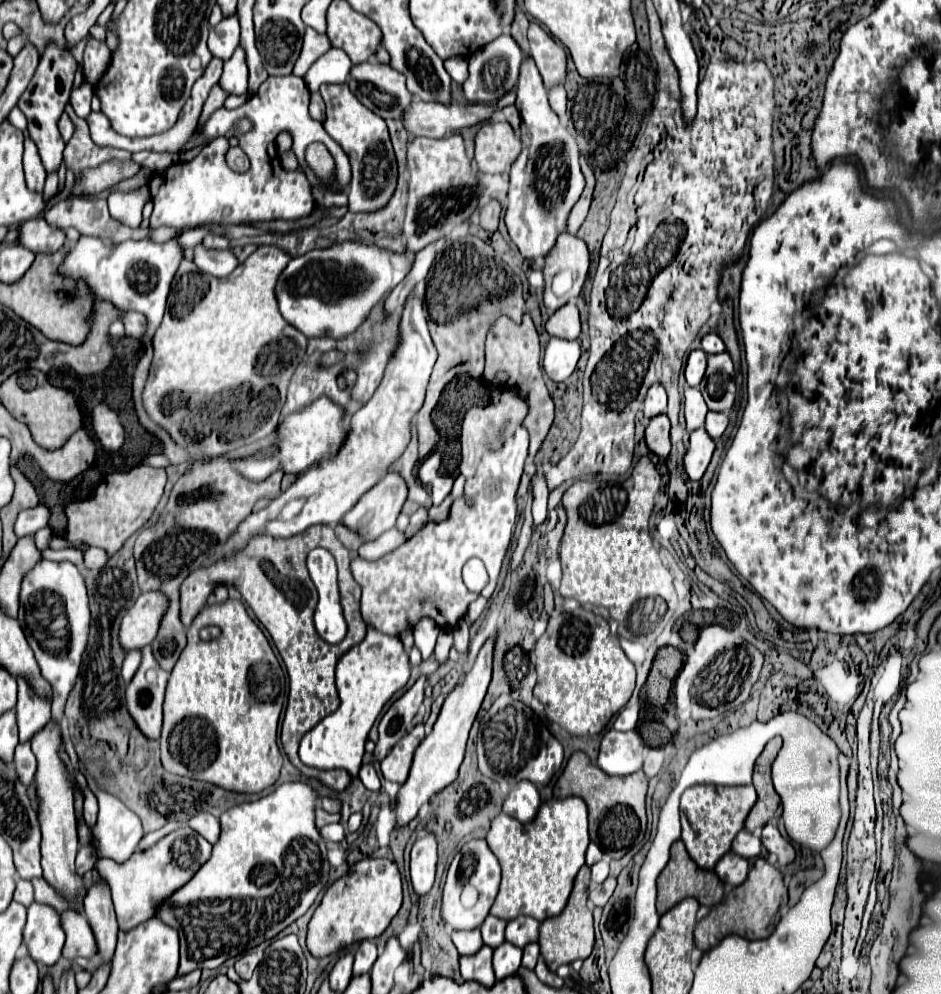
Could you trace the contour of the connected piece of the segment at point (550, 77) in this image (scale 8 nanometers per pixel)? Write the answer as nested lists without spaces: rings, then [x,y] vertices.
[[[536,24],[530,26],[530,56],[536,62],[546,88],[554,86],[556,82],[564,82],[568,54],[560,42],[556,42]]]

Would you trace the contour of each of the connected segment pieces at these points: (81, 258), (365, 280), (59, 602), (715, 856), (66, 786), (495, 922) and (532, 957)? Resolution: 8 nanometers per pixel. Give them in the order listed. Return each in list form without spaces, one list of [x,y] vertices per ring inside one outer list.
[[[80,236],[74,244],[66,242],[64,252],[64,260],[58,266],[60,276],[82,280],[98,300],[108,300],[118,308],[142,312],[148,322],[146,336],[156,332],[166,310],[170,282],[178,270],[178,262],[182,260],[182,250],[176,238],[166,244],[154,244],[150,240],[126,240],[116,246],[106,246],[106,242],[100,238]]]
[[[354,242],[334,246],[334,250],[312,250],[292,258],[282,270],[274,288],[278,310],[288,324],[306,336],[348,336],[364,322],[370,308],[404,280],[412,262],[412,252],[396,254],[388,250],[370,250],[370,246],[354,246]]]
[[[42,558],[24,574],[18,624],[34,650],[38,666],[42,666],[42,674],[46,674],[46,678],[54,682],[54,690],[58,690],[58,702],[52,706],[52,720],[59,724],[64,717],[66,698],[80,670],[80,658],[86,650],[90,630],[86,584],[72,562],[50,562]]]
[[[692,786],[680,798],[682,840],[688,854],[700,868],[714,868],[730,850],[732,840],[742,830],[748,812],[756,802],[754,786]]]
[[[50,722],[44,730],[40,730],[32,738],[32,752],[38,758],[36,772],[36,790],[40,798],[40,826],[42,826],[42,878],[68,902],[70,910],[82,914],[84,912],[84,896],[88,892],[82,876],[74,870],[74,858],[78,850],[78,832],[76,832],[76,816],[74,816],[74,794],[70,776],[66,766],[58,756],[58,748],[62,748],[60,726]]]
[[[488,916],[480,926],[484,944],[488,944],[490,948],[500,946],[504,942],[504,928],[506,928],[506,920],[496,918],[496,916]]]
[[[532,942],[532,944],[528,944],[526,948],[524,948],[524,958],[522,958],[522,966],[526,966],[526,968],[534,968],[536,966],[536,960],[538,960],[538,956],[540,956],[540,948],[538,948],[538,942]]]

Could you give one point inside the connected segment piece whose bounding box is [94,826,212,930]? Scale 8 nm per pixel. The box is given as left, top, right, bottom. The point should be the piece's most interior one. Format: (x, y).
(137, 886)

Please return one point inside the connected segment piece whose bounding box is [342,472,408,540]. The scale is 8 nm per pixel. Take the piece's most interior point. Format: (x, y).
(377, 511)

